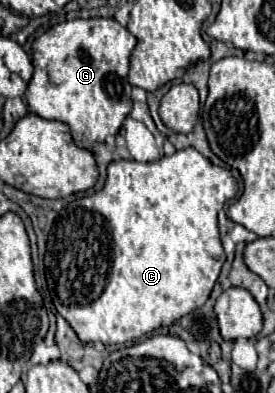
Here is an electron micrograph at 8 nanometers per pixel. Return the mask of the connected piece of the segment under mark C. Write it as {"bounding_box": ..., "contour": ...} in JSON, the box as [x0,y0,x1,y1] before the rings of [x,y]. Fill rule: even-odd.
{"bounding_box":[45,147,237,345],"contour":[[[187,147],[187,149],[181,149],[181,151],[173,153],[171,157],[161,157],[159,161],[153,161],[153,163],[113,161],[107,167],[107,183],[105,183],[105,187],[101,191],[69,203],[65,207],[65,211],[61,211],[61,215],[57,217],[57,221],[55,221],[55,225],[53,225],[51,233],[49,233],[45,263],[47,263],[47,267],[51,271],[57,271],[57,275],[59,275],[55,279],[53,305],[55,305],[57,313],[61,317],[65,317],[67,323],[73,327],[73,331],[77,333],[81,343],[97,343],[97,341],[101,341],[103,345],[123,345],[123,343],[129,343],[129,341],[139,341],[139,339],[151,335],[155,329],[169,327],[175,321],[179,321],[183,315],[187,315],[193,309],[201,307],[209,299],[211,289],[213,289],[213,285],[215,285],[215,281],[219,277],[219,271],[223,267],[223,261],[225,261],[225,251],[223,251],[221,239],[219,239],[217,213],[225,205],[225,201],[235,197],[235,193],[237,193],[237,183],[235,183],[231,171],[213,165],[197,149]]]}

